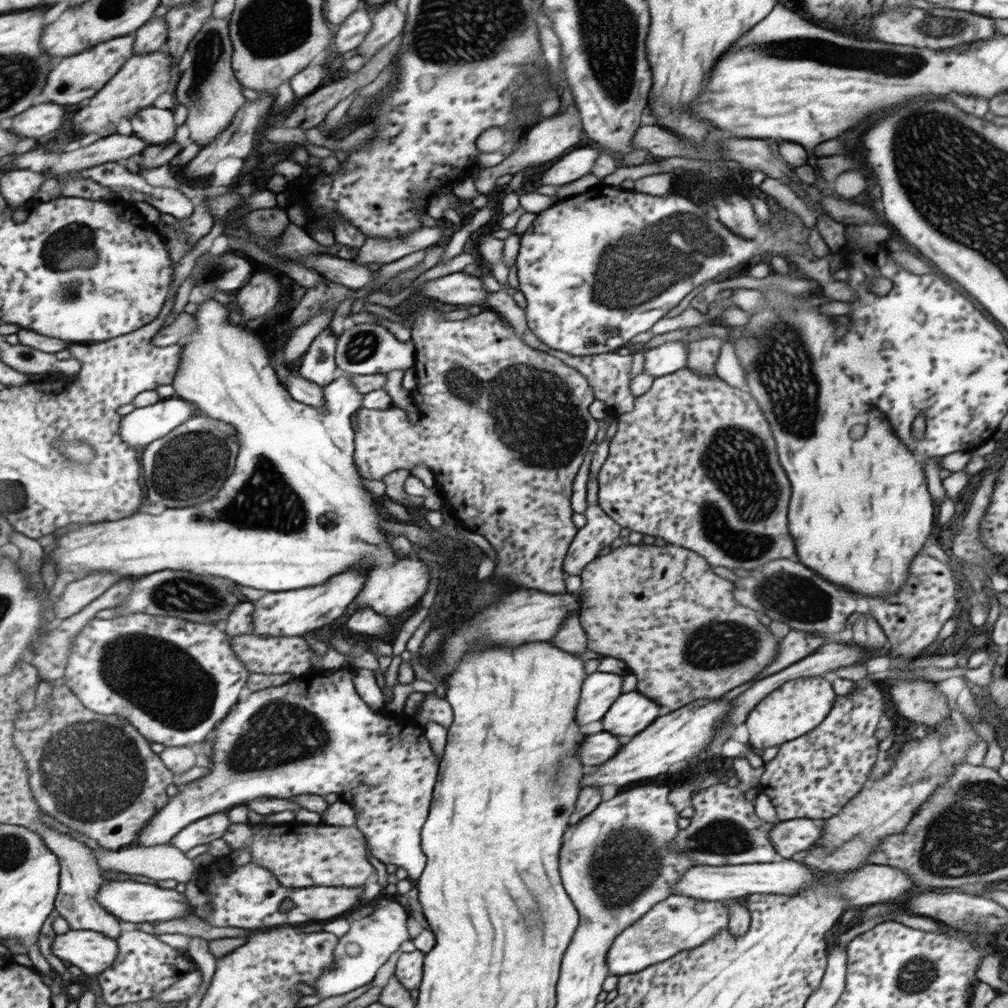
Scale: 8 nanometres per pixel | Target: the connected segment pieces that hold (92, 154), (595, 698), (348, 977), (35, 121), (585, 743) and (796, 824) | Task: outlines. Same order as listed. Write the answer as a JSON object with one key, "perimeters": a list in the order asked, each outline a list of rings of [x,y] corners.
{"perimeters":[[[[113,134],[107,138],[97,140],[95,144],[75,150],[75,152],[67,152],[61,156],[59,166],[55,164],[51,168],[51,172],[45,172],[47,178],[57,178],[57,174],[71,174],[71,172],[81,172],[105,162],[117,162],[117,160],[125,160],[131,158],[139,152],[143,152],[143,148],[147,146],[147,142],[143,142],[137,136],[123,136],[123,134]]],[[[595,671],[586,675],[582,682],[582,696],[575,716],[579,716],[579,726],[599,720],[622,690],[622,675]]],[[[374,899],[369,904],[377,904],[375,910],[369,916],[356,917],[350,920],[350,929],[340,938],[335,949],[335,962],[325,971],[325,975],[319,977],[315,986],[309,991],[320,998],[331,998],[331,996],[341,996],[347,992],[357,990],[359,986],[365,986],[371,982],[377,974],[377,970],[385,964],[385,960],[395,954],[401,942],[408,940],[407,914],[403,906],[399,906],[396,900],[387,901],[385,899]]],[[[57,104],[33,106],[13,118],[13,126],[9,128],[9,132],[27,140],[43,140],[43,136],[53,134],[63,126],[67,110],[71,109]]],[[[607,732],[589,734],[579,744],[579,760],[583,760],[583,764],[587,764],[587,766],[601,764],[607,758],[611,758],[619,746],[621,746],[619,738],[615,738]]],[[[819,819],[779,820],[771,827],[771,844],[783,859],[790,859],[814,844],[821,836],[821,824]]]]}

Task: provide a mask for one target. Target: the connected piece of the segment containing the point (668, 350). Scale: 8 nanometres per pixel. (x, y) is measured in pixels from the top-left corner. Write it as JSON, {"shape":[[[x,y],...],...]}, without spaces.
{"shape":[[[665,342],[644,351],[643,370],[653,378],[671,375],[687,362],[685,342]]]}

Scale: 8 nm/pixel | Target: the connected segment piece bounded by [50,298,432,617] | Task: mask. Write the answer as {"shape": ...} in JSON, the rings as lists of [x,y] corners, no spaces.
{"shape":[[[213,298],[197,306],[197,312],[193,313],[193,315],[197,317],[199,328],[181,342],[181,345],[183,345],[183,360],[181,360],[178,376],[172,386],[175,389],[177,398],[195,403],[199,412],[215,419],[229,422],[233,428],[237,429],[237,437],[241,441],[241,450],[239,450],[239,456],[236,460],[235,473],[231,475],[231,478],[223,485],[223,488],[217,495],[206,503],[187,508],[169,507],[158,515],[139,514],[139,516],[133,516],[131,520],[125,518],[121,522],[103,522],[103,524],[93,524],[93,526],[83,526],[79,530],[73,530],[73,532],[65,534],[57,542],[57,547],[50,554],[51,562],[59,568],[59,574],[71,572],[71,574],[85,574],[87,576],[106,573],[107,575],[118,575],[121,579],[145,577],[157,573],[159,570],[189,570],[189,572],[201,574],[201,576],[231,578],[231,580],[235,580],[241,586],[251,586],[251,588],[269,590],[269,592],[285,592],[321,587],[331,580],[332,577],[353,571],[353,568],[355,568],[355,571],[363,568],[363,571],[366,571],[364,572],[366,576],[364,576],[362,588],[359,590],[359,595],[356,599],[357,610],[375,612],[381,617],[395,617],[407,610],[413,610],[420,603],[423,594],[427,592],[432,574],[429,574],[427,566],[421,560],[411,560],[411,558],[397,557],[395,555],[395,552],[389,545],[391,536],[383,533],[383,530],[379,527],[383,520],[394,519],[381,517],[381,512],[384,512],[384,510],[380,507],[380,503],[376,502],[375,496],[371,495],[361,485],[362,475],[359,473],[357,462],[355,462],[357,431],[354,419],[356,412],[362,407],[363,394],[359,392],[358,388],[355,388],[351,378],[343,376],[325,387],[325,409],[317,409],[295,400],[286,385],[277,378],[277,372],[273,370],[273,366],[269,364],[267,350],[265,350],[265,346],[261,342],[261,336],[256,330],[249,329],[245,323],[231,324],[228,319],[229,311],[229,308],[226,308],[222,303]]]}

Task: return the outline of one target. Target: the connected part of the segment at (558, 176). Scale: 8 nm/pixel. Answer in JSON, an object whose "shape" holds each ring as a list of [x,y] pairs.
{"shape":[[[579,148],[579,150],[573,150],[569,154],[561,156],[561,160],[557,160],[541,176],[541,184],[543,186],[561,186],[581,178],[583,174],[589,174],[595,156],[597,156],[597,150],[591,150],[591,148]]]}

